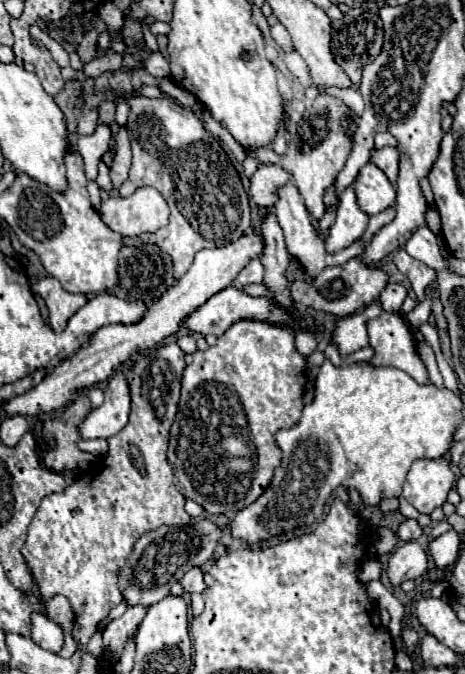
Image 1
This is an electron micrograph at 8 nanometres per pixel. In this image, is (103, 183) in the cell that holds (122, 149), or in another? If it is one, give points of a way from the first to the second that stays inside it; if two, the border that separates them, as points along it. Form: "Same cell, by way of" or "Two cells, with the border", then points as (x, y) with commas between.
Two cells, with the border (109, 165), (109, 175), (112, 179), (112, 184), (114, 185), (114, 188), (116, 190)

